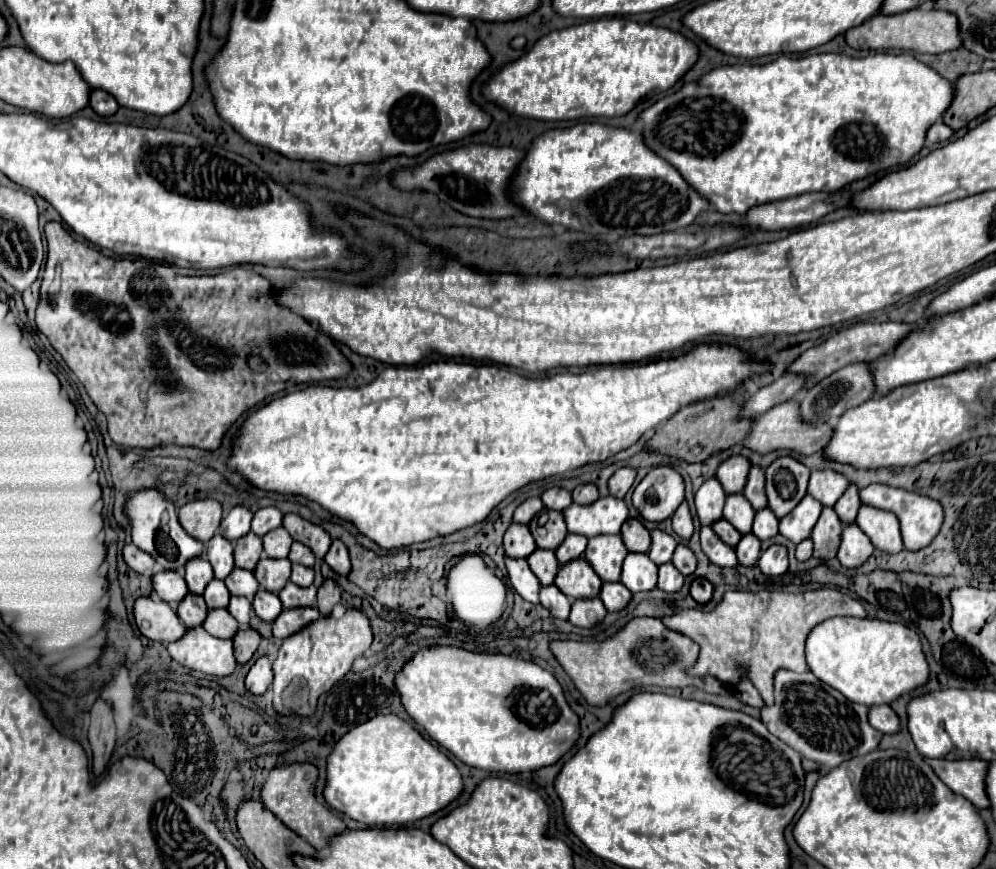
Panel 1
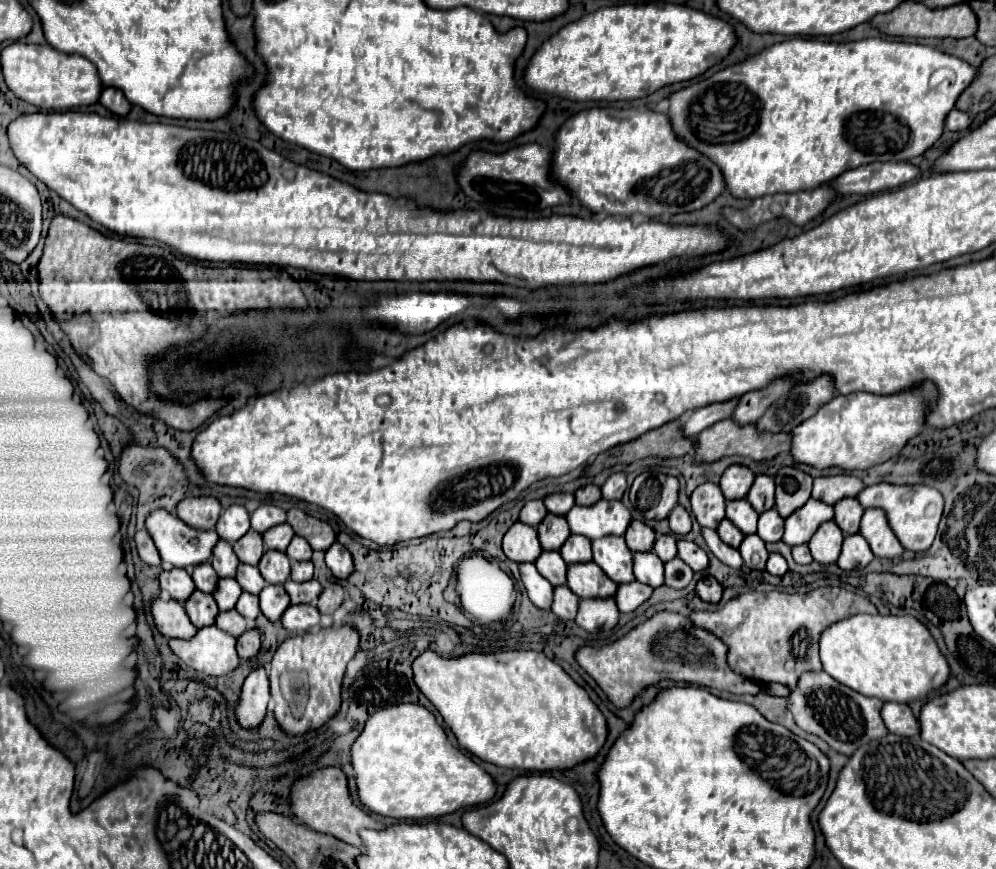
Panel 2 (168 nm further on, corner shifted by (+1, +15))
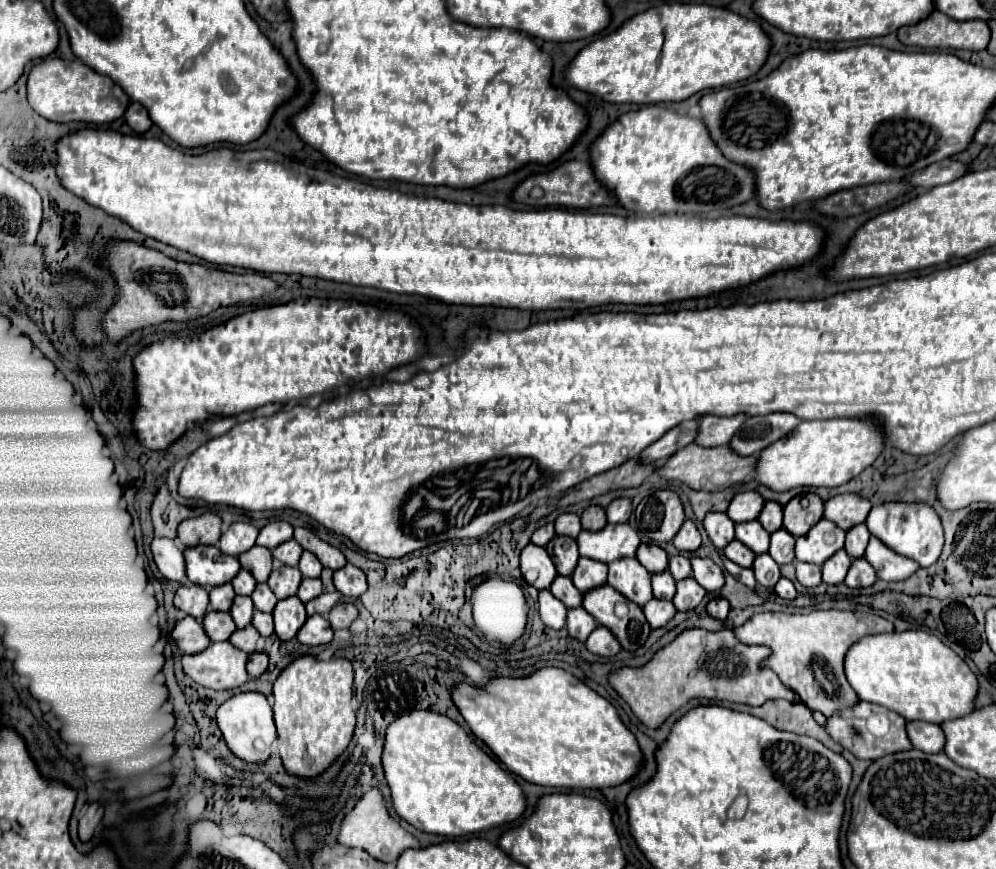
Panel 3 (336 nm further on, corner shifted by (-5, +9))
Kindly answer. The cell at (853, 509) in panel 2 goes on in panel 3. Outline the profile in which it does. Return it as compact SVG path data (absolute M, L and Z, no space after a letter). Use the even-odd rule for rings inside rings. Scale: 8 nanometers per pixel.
M864 524L862 526L854 526L854 530L846 532L846 546L844 546L844 550L848 552L850 558L862 558L864 550L868 546L868 540L870 540L868 528Z

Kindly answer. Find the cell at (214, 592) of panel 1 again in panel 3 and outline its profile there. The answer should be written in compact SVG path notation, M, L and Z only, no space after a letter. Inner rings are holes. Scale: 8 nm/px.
M236 598L234 600L230 616L234 618L238 628L246 628L252 622L252 614L254 614L254 604L250 598Z

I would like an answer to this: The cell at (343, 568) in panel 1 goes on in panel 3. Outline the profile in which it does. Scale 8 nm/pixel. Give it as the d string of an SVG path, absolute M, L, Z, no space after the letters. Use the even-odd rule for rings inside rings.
M348 564L342 570L334 572L334 586L344 596L352 596L352 598L358 598L368 590L366 574L360 568L352 566L352 564Z

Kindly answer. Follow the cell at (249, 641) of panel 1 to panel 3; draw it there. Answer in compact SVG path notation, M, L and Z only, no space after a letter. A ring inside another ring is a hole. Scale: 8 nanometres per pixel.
M260 652L250 654L250 658L248 658L248 674L252 678L262 676L266 672L266 668L268 668L268 656L266 654L260 654Z

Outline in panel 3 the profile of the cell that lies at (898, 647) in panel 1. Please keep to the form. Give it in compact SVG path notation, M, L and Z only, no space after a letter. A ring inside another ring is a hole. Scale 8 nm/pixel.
M908 630L902 634L900 632L876 634L862 638L862 642L856 642L856 646L852 646L846 654L846 678L850 686L858 692L860 700L880 704L910 722L924 720L932 724L942 724L952 718L968 716L970 712L976 710L976 696L978 696L976 674L942 640L922 630Z

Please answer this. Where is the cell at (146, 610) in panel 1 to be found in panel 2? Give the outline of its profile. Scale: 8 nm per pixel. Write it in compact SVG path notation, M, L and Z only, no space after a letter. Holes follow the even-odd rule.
M158 596L150 602L150 614L158 632L166 638L192 638L196 634L194 624L188 620L178 600L164 600Z

